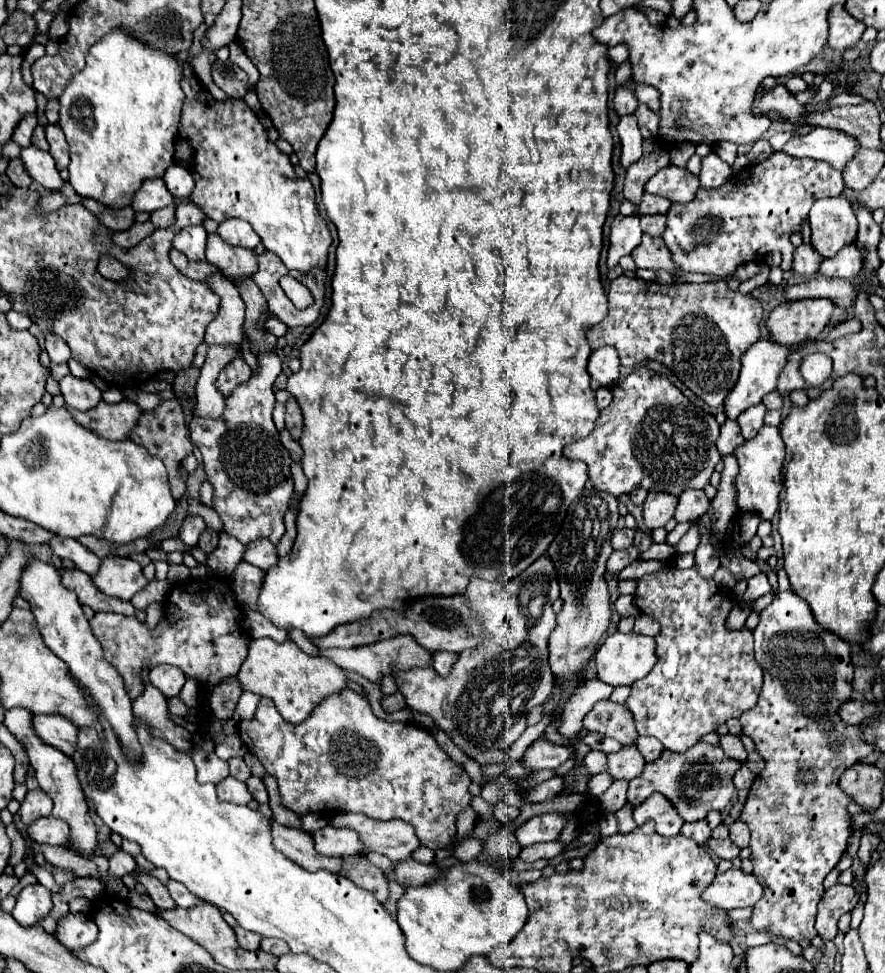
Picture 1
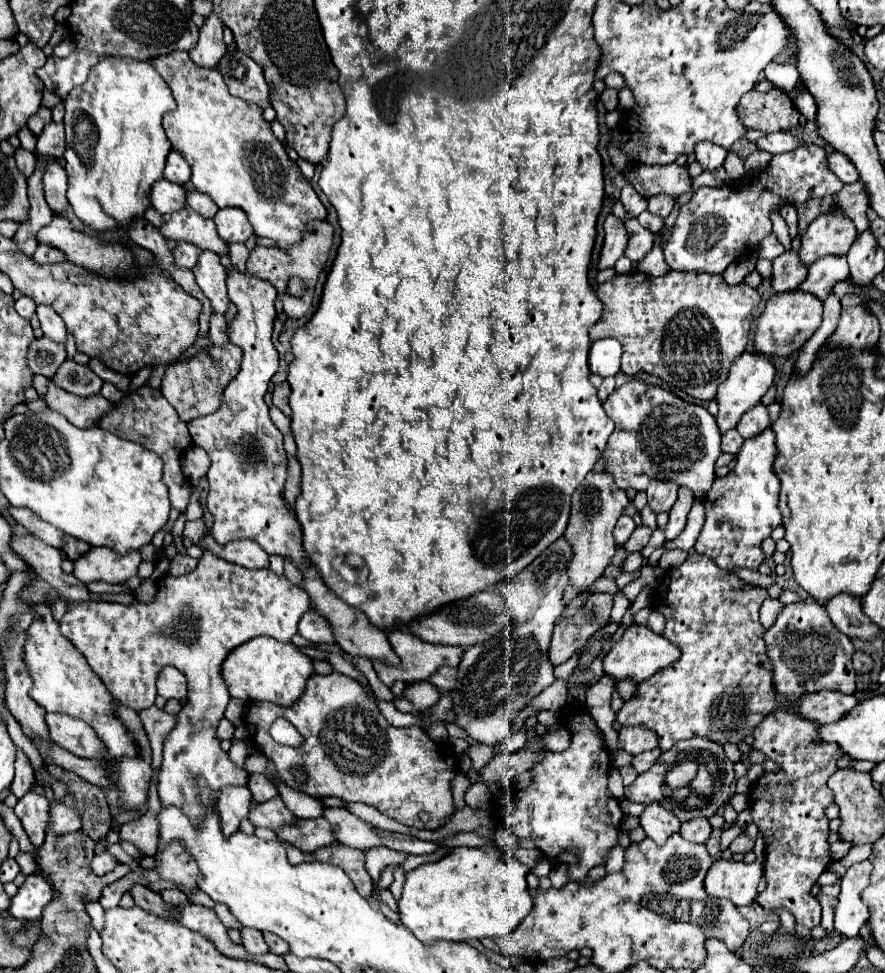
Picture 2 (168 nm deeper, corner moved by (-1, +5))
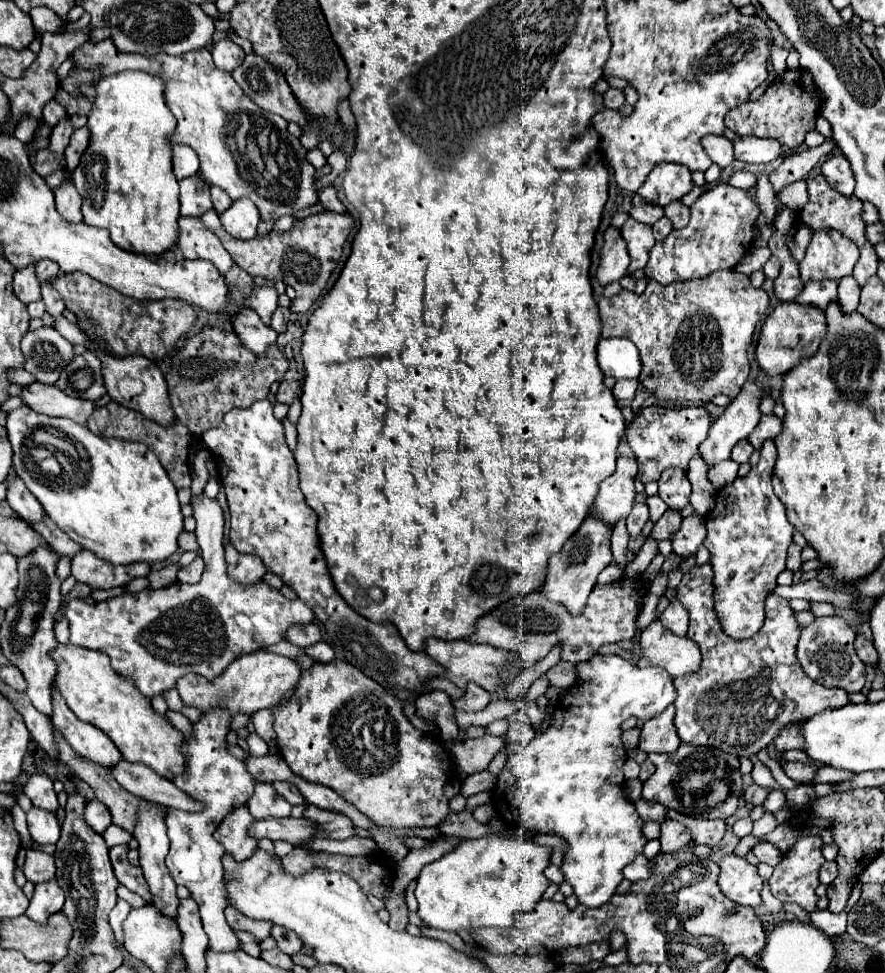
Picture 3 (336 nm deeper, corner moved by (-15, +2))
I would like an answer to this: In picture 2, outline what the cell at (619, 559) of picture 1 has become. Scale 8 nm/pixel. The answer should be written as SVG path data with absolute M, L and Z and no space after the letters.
M645 526L635 528L635 532L631 534L631 538L623 544L623 546L625 546L625 550L627 550L627 552L639 552L639 550L649 542L651 534L653 534L653 530L651 530L651 528L645 528Z

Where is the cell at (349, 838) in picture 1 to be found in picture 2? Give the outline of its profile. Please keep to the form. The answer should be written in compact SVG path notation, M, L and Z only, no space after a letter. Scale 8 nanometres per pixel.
M301 818L297 820L297 824L287 824L285 828L279 828L275 834L281 842L289 842L303 852L315 852L317 848L335 842L331 826L325 818Z

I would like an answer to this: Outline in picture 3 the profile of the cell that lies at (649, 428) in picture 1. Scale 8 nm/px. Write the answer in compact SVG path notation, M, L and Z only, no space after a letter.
M643 407L635 413L633 421L627 427L627 443L635 453L639 473L637 481L643 485L657 481L661 471L667 467L689 469L689 461L699 453L699 445L705 441L709 429L713 425L713 415L705 407Z

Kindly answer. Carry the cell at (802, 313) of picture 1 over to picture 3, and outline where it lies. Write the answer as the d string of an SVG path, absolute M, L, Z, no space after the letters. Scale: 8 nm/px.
M795 301L779 303L767 317L765 325L759 333L759 343L755 351L755 359L763 371L769 375L781 375L787 373L791 367L801 363L803 359L809 359L819 349L823 337L827 333L827 317L819 307L801 305Z

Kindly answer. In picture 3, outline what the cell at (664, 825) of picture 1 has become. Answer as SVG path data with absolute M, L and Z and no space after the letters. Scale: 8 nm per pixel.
M663 821L661 823L661 851L663 853L675 853L681 847L685 847L691 841L691 835L687 833L685 825L679 821Z

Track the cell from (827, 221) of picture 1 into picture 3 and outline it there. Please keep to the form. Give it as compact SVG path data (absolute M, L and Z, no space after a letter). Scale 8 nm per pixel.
M817 231L807 247L805 259L799 263L801 279L841 279L851 275L859 259L859 247L855 241L841 235L841 231Z

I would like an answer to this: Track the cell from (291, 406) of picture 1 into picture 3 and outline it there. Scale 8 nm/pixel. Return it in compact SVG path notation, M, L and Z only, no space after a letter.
M281 381L277 391L277 401L291 405L297 399L297 391L299 391L299 381Z

